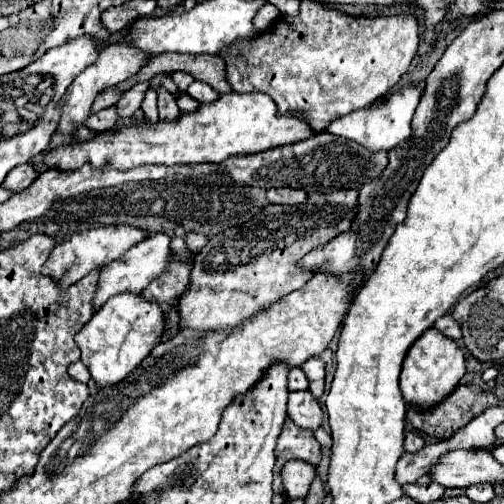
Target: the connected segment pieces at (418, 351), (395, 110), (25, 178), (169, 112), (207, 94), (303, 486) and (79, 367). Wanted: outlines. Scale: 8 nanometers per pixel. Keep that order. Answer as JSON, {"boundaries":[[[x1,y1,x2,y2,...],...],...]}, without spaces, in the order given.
{"boundaries":[[[427,329,407,351,399,385,403,399,407,403,429,409,431,405,437,405,441,399,445,399,459,385,463,375,465,375,465,357,457,341,449,341,443,333,437,333,437,329]],[[423,83,419,87,403,87,401,91,393,93,387,103,365,107,359,111,353,111,341,119,335,119,327,132,345,137,351,141,357,141,361,147,367,147,369,151,387,151,405,141,411,135,411,119,419,105,419,97,423,93]],[[25,163,25,165,17,165,15,169,11,169,5,181,1,183,1,187,17,193,17,191,27,189,35,179,37,179,37,171,33,169,31,163]],[[157,85,155,91,157,91,157,97,159,97,159,119,173,121,179,115,179,107,177,107,173,95,163,85]],[[193,81,193,83,187,87,187,93,189,93,193,99,197,99,199,103,213,101,213,99,217,99,217,97,219,97,219,93,217,93,213,87,205,85,203,81]],[[291,459,291,461,285,463,285,467,281,471,281,477,283,477,283,485,285,485,287,495,291,499,299,499,299,497,307,495,309,485,315,477,315,467,307,461]],[[81,361,69,365,69,375,71,375,71,379,75,379,75,381,79,381,79,383,83,383,83,385,87,385,87,381,91,379,91,377,89,377,89,371,85,369,85,365,83,365]]]}

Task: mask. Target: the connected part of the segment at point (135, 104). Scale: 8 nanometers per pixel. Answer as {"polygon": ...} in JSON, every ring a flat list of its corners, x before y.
{"polygon":[[143,81,143,83,137,83,133,85,129,91,123,93,123,97,117,101,117,115,121,119,127,119,127,117,133,117,133,113,141,107,141,101,145,97,145,91,151,87,149,81]]}

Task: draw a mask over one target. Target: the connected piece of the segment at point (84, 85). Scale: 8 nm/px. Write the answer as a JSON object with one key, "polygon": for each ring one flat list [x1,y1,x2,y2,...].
{"polygon":[[125,39,109,45,107,49,103,49,99,61,91,67,87,67,75,81,73,85,69,87,69,93,65,95,65,101,61,101,61,117,59,117,59,125,57,125,57,133,65,135,65,137,73,137,77,133,77,129,81,125,85,125,85,121,89,119,91,115,91,105,95,101,95,97,107,89,107,87,113,87,121,81,125,81,127,77,131,77,133,73,137,73,141,69,141,65,149,59,149,55,145,53,139,53,135,47,127,45]]}

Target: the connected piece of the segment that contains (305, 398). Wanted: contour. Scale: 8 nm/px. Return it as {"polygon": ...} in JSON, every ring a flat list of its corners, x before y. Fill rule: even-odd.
{"polygon":[[293,391,289,395,287,413,295,425,311,431,315,431,323,421,323,411,319,407,319,401,309,391]]}

